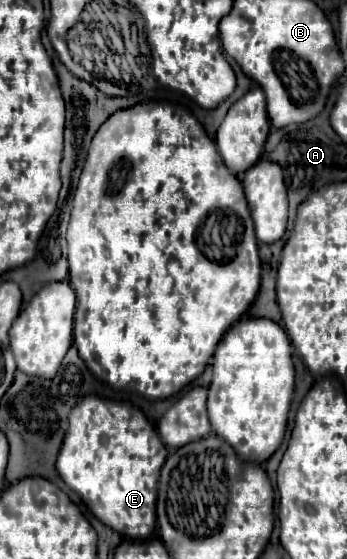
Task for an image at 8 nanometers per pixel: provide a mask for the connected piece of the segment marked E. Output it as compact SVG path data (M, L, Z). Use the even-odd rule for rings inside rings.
M90 394L70 412L69 428L56 460L56 470L66 486L86 502L98 520L128 538L144 540L152 534L156 524L156 484L166 454L168 450L164 442L140 408Z

